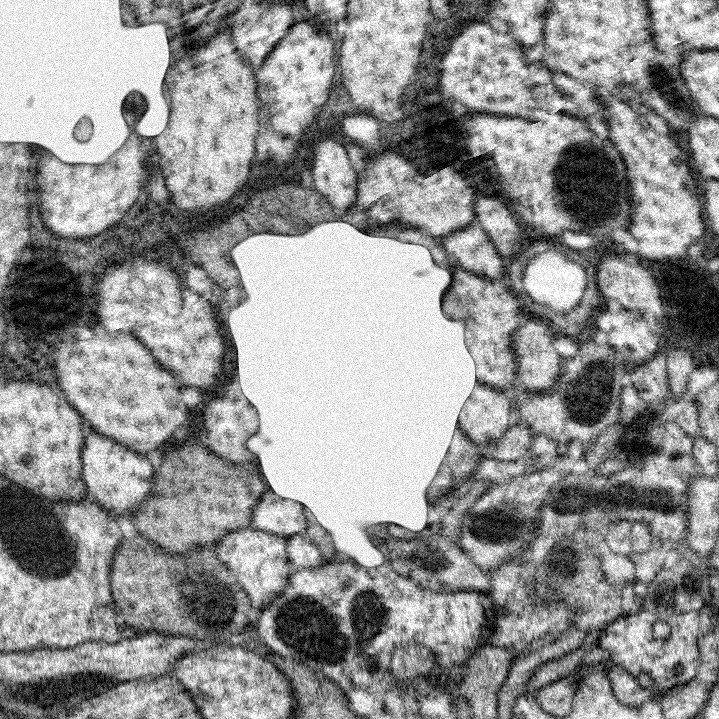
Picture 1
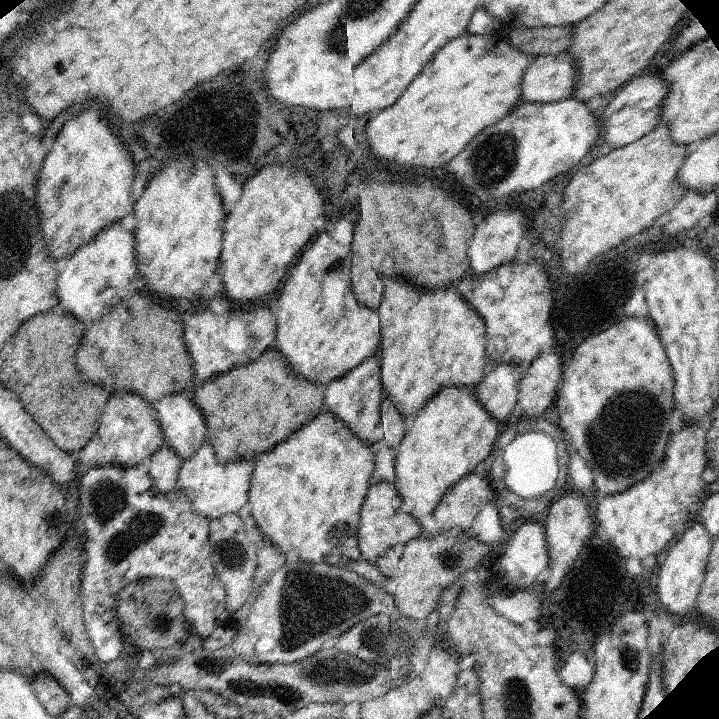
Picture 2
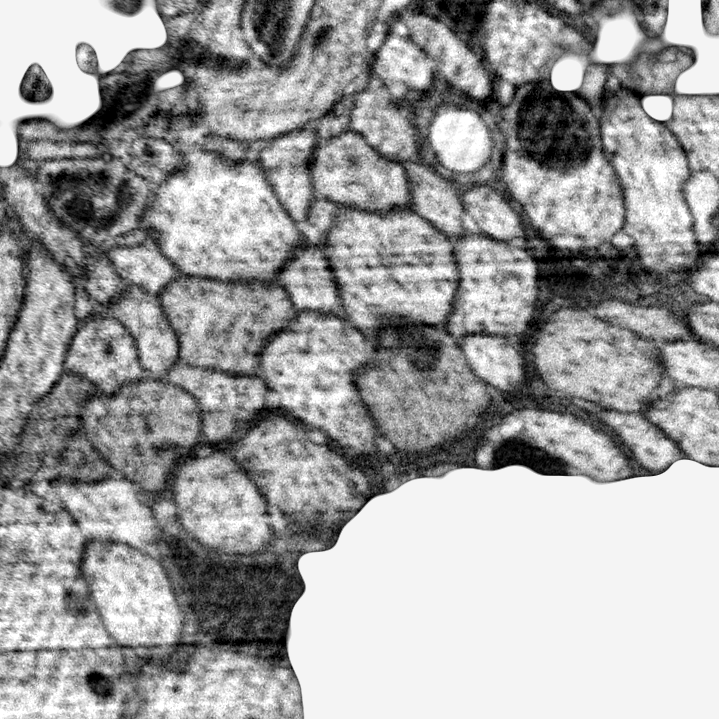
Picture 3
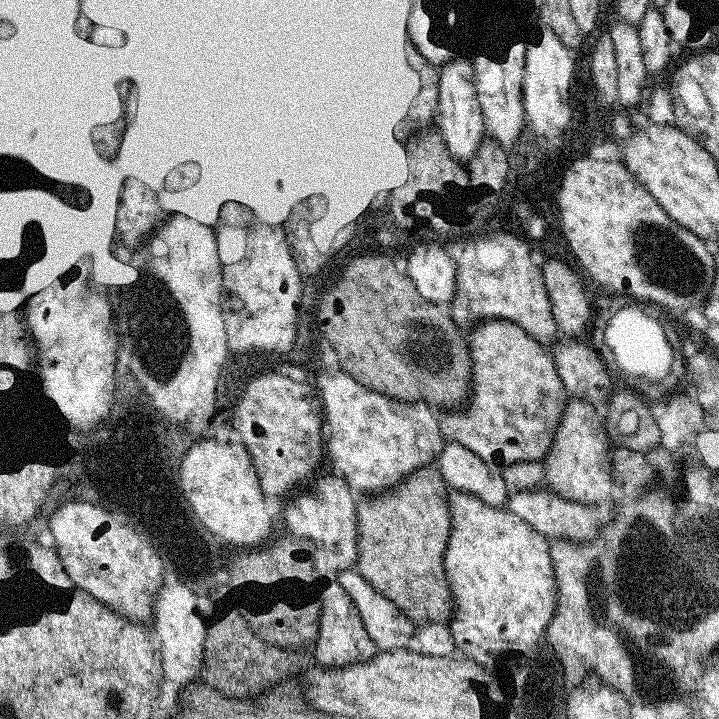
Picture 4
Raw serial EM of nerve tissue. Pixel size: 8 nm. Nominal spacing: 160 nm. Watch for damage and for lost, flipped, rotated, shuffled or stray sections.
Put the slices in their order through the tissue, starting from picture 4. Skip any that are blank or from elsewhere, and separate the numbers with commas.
4, 3, 2, 1

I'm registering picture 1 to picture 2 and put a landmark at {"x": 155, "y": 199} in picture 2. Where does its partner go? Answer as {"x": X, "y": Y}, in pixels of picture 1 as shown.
{"x": 105, "y": 408}

